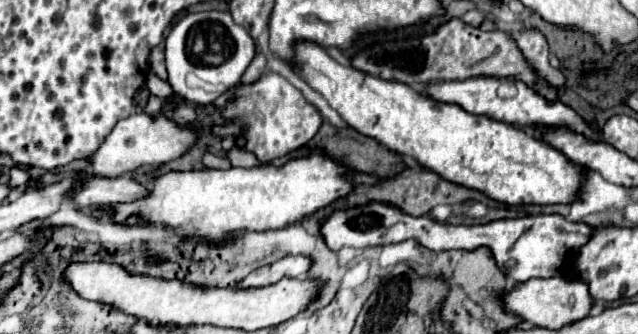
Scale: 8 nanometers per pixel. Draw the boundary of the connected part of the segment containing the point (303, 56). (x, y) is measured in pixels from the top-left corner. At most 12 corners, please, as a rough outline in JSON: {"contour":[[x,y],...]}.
{"contour":[[342,66],[290,68],[364,136],[504,204],[572,204],[586,168],[506,122]]}

